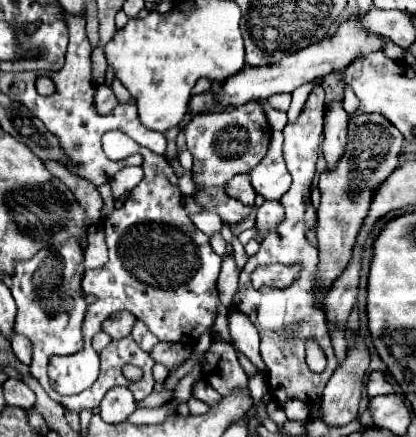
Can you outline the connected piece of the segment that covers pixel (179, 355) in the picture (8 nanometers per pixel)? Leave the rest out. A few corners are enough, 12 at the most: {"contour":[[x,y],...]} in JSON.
{"contour":[[157,343],[151,355],[169,371],[177,369],[191,349],[181,343]]}

